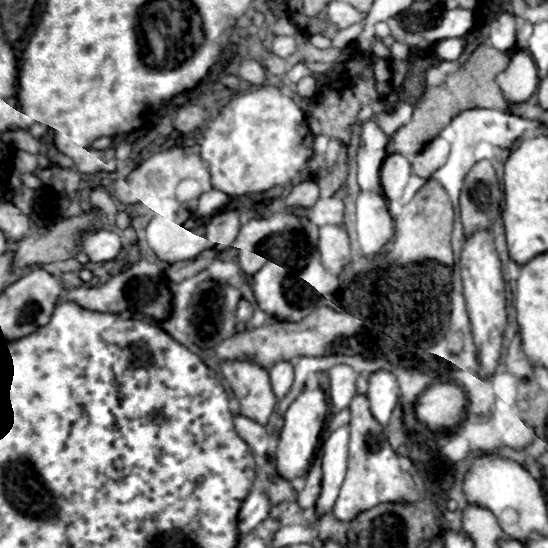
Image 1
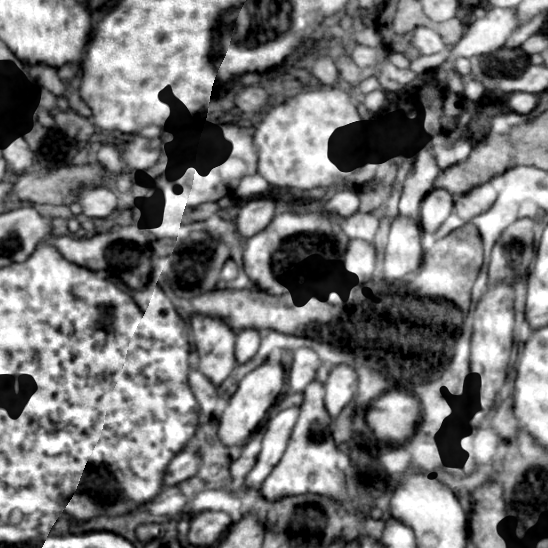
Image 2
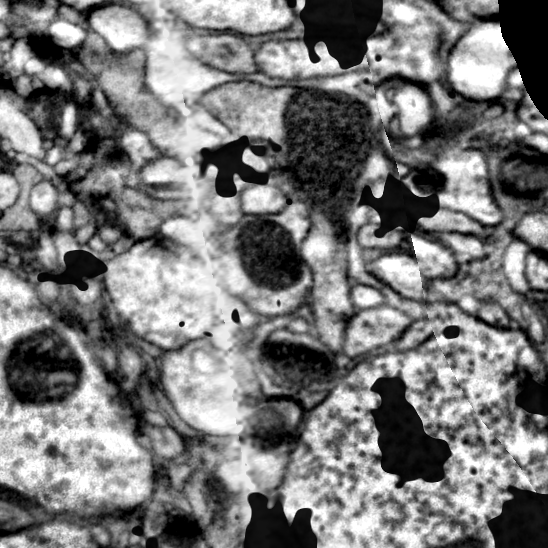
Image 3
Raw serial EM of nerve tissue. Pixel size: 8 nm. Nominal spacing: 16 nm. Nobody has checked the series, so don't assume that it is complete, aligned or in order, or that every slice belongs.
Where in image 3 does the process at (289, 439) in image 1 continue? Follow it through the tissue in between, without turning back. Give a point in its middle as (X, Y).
(414, 280)

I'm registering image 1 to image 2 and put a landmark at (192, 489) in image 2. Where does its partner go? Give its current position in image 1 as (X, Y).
(267, 531)

